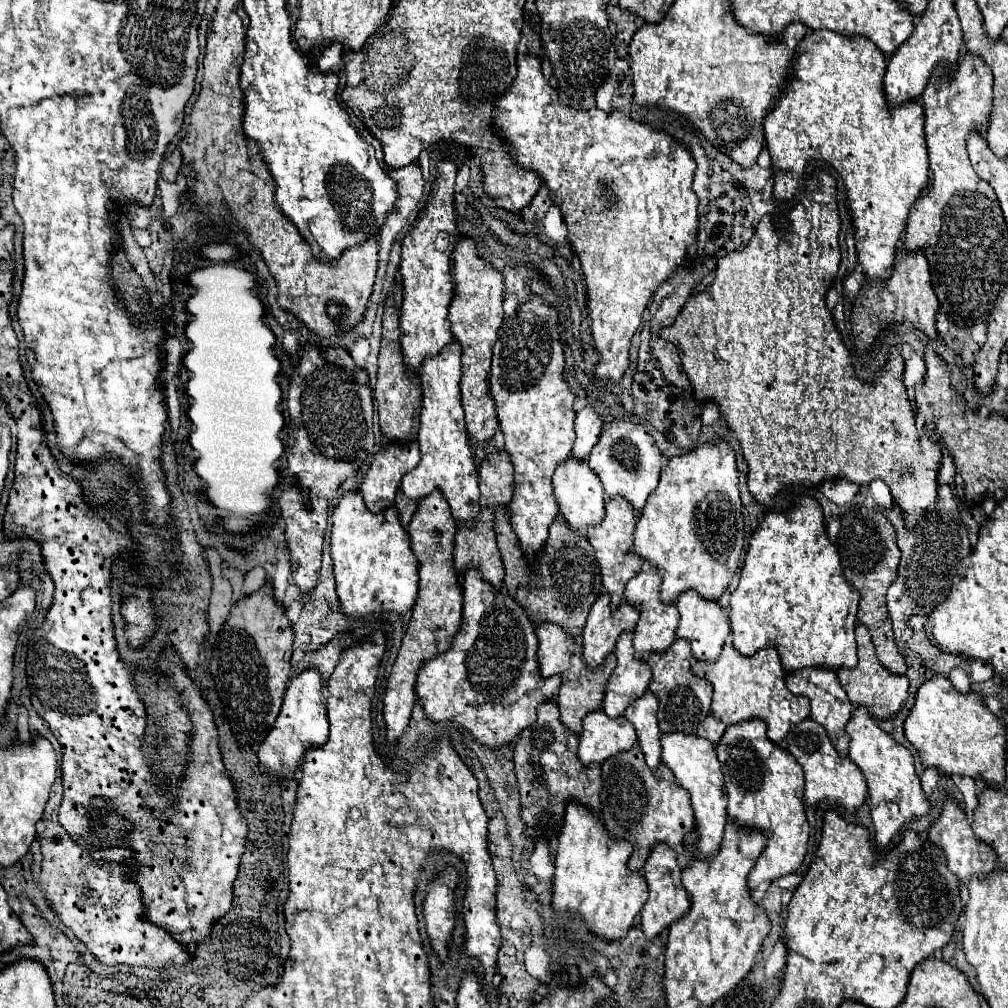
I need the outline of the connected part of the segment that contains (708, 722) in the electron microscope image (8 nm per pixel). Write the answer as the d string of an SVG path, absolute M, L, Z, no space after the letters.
M708 716L700 726L698 726L698 736L702 736L702 738L706 738L706 740L710 740L714 746L718 746L718 742L722 740L722 736L724 736L724 732L726 732L726 724L722 724L722 722L718 722L714 716Z

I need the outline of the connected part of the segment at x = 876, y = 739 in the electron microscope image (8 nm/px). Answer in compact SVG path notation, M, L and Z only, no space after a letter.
M856 708L850 722L846 724L846 734L850 736L850 752L852 762L862 770L864 780L868 784L868 804L870 816L874 822L874 842L878 848L886 848L892 838L902 830L904 824L912 822L928 814L930 802L924 798L920 790L920 780L914 770L914 758L910 750L900 746L892 736L888 736L876 720L868 716L866 708Z

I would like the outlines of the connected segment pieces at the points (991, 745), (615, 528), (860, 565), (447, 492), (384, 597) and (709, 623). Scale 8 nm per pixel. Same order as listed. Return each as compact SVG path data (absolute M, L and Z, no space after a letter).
M944 676L924 682L916 692L916 702L904 722L906 740L918 750L922 768L936 768L944 776L970 776L1002 786L1006 730L986 708L976 692L960 694Z
M616 496L616 500L606 502L606 516L600 522L600 528L590 528L586 532L586 538L596 552L596 562L600 564L602 588L610 596L612 610L616 610L622 604L626 582L630 578L634 578L642 568L642 560L630 552L630 548L634 546L634 524L636 524L636 516L634 516L632 508L628 508L628 504L624 504L624 500L620 500L620 496Z
M862 488L852 504L848 506L848 512L840 520L840 534L838 534L838 552L840 552L840 562L844 566L844 576L850 582L852 590L860 594L860 606L858 606L858 624L866 626L872 634L872 642L876 646L876 654L880 664L902 676L906 674L906 662L898 652L898 646L894 642L892 634L892 622L890 614L886 608L886 590L888 586L896 580L898 572L898 560L900 560L900 550L896 546L896 534L892 524L876 510L866 508L862 502L870 496L868 488Z
M456 340L444 348L442 356L434 356L422 366L422 414L420 414L420 464L404 476L400 490L408 500L420 502L430 496L434 490L440 490L446 502L452 508L452 516L456 522L472 522L480 516L480 490L478 490L478 472L474 464L474 452L466 438L464 412L460 402L460 346Z
M358 492L344 494L332 514L330 548L340 612L350 618L380 616L384 612L406 616L414 608L418 562L410 550L408 532L400 526L394 506L388 508L388 512L380 512L380 516L370 516Z
M686 592L684 596L680 596L676 606L678 606L678 612L680 612L676 638L684 638L684 640L690 642L690 648L692 648L692 654L694 654L696 660L700 660L700 662L718 660L722 646L724 646L724 642L730 634L730 622L724 616L722 608L716 602L700 600L700 596L696 596L696 592Z

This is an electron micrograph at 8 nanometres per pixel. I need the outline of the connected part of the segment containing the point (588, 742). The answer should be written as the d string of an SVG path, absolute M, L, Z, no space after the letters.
M596 710L584 718L580 732L578 758L584 766L602 764L604 760L628 752L636 744L636 732L622 716L612 720L604 710Z

